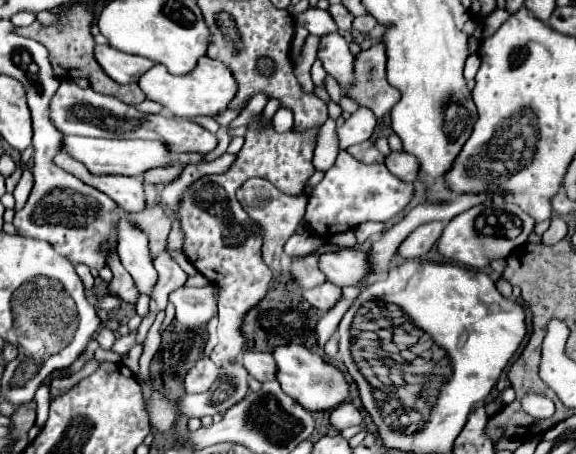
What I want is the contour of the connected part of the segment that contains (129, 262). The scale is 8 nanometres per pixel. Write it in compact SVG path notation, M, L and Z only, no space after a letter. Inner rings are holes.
M128 220L120 222L118 254L120 254L120 262L134 278L136 288L146 296L152 296L152 290L158 280L158 272L152 264L152 258L148 256L148 236L138 232L138 228L132 228Z

